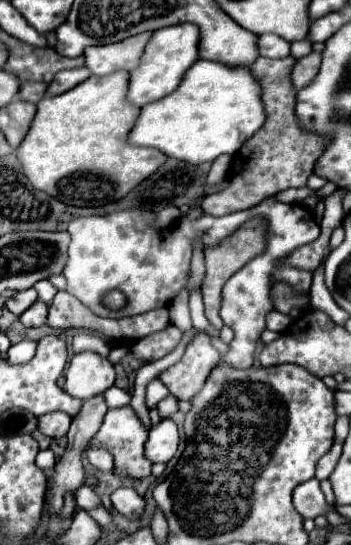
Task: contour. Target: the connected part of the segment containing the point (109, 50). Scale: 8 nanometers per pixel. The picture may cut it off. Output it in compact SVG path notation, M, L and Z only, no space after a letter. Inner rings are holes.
M141 33L137 37L129 37L125 41L119 41L117 45L103 45L103 47L87 47L85 59L87 67L93 75L105 77L109 73L115 73L119 69L133 71L137 67L137 61L141 61L141 53L151 39L153 33Z

